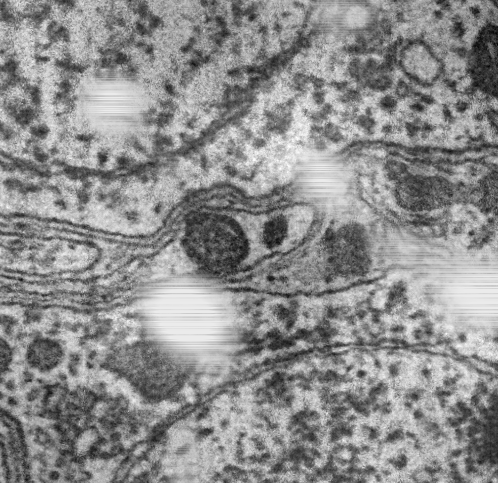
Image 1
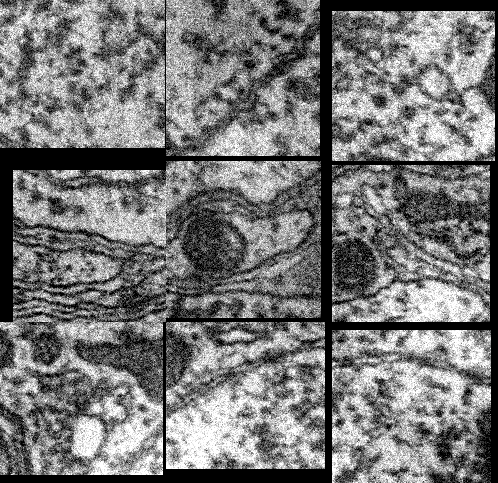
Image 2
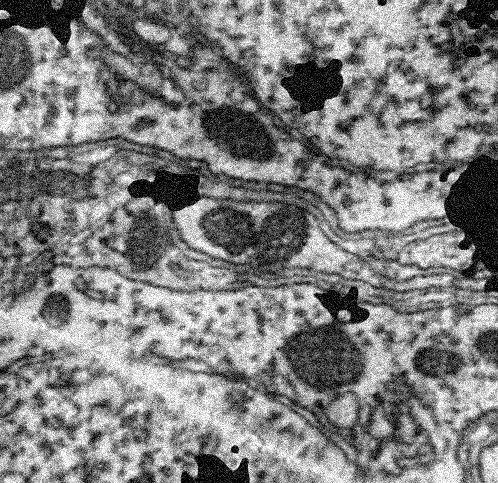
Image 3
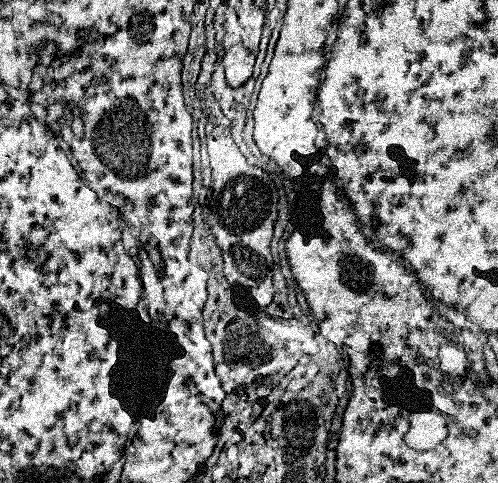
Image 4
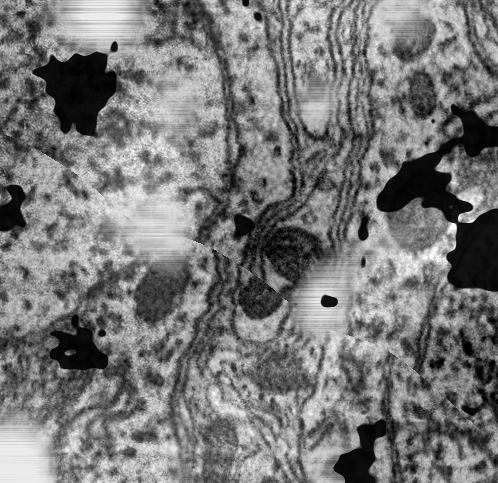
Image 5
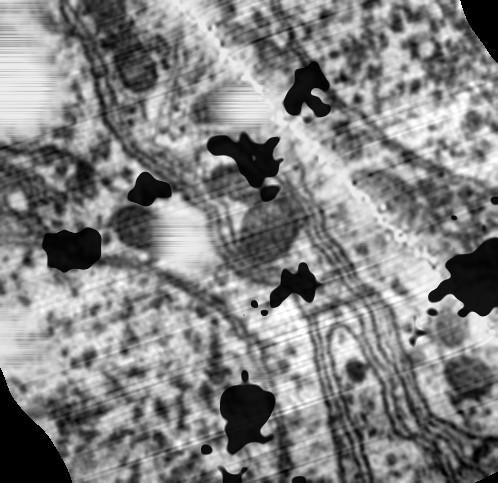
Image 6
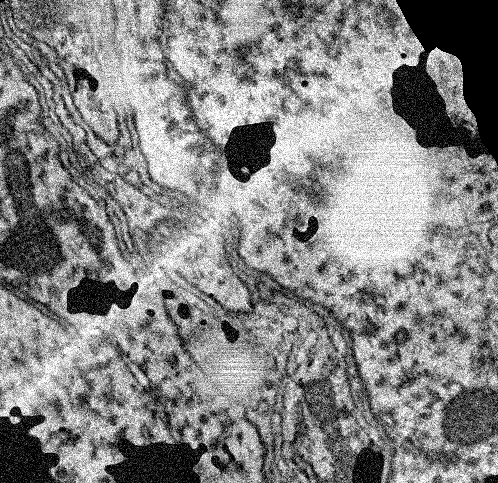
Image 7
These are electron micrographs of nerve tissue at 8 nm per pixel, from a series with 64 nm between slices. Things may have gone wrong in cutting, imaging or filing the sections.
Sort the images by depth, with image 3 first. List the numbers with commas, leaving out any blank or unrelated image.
3, 5, 6, 4, 1, 2, 7

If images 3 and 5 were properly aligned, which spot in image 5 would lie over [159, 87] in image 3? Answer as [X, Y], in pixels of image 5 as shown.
[119, 362]

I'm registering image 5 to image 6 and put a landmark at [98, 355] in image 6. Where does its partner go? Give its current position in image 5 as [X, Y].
[66, 195]

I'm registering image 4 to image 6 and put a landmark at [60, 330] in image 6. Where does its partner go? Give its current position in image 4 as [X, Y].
[477, 224]

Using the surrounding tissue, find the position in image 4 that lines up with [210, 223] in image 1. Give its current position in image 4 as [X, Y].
[259, 198]

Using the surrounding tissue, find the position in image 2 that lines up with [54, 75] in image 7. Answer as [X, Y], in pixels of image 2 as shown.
[30, 291]

